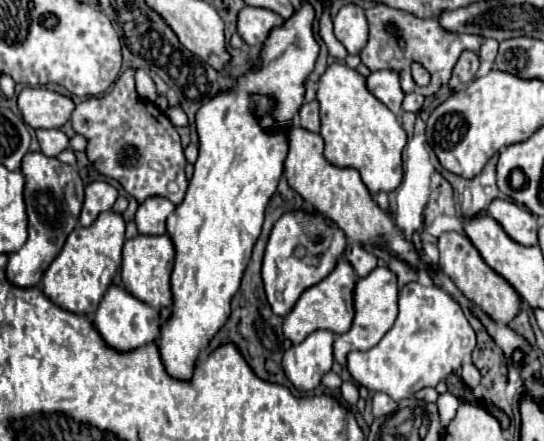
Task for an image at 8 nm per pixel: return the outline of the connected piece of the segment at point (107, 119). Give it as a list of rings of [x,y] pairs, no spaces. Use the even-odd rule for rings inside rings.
[[[126,68],[114,82],[112,90],[104,96],[92,96],[76,106],[72,112],[72,128],[76,134],[82,134],[88,140],[86,156],[92,166],[122,184],[122,188],[142,204],[150,196],[164,196],[172,204],[180,204],[188,180],[184,176],[184,150],[180,136],[168,116],[152,102],[138,96],[134,88],[136,68]],[[170,184],[176,184],[172,192]]]

